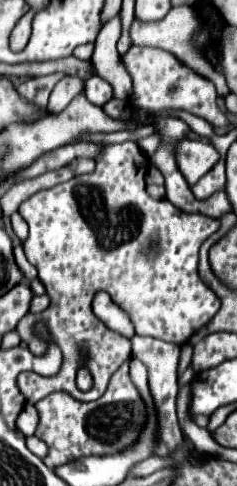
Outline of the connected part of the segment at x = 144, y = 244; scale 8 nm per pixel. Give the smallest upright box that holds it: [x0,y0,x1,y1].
[17,141,221,403]

